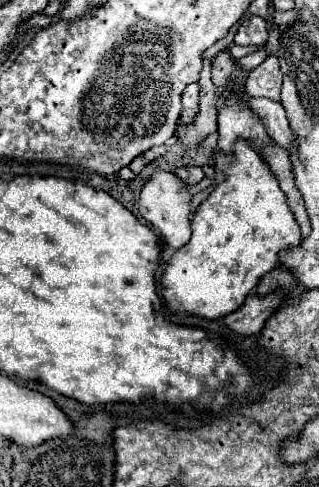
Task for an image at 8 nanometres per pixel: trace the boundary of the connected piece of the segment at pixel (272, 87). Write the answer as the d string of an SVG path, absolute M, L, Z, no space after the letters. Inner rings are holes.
M271 55L259 67L255 67L253 73L249 75L247 95L249 97L269 97L273 101L279 101L281 85L283 85L283 75L281 75L279 61L275 55Z

